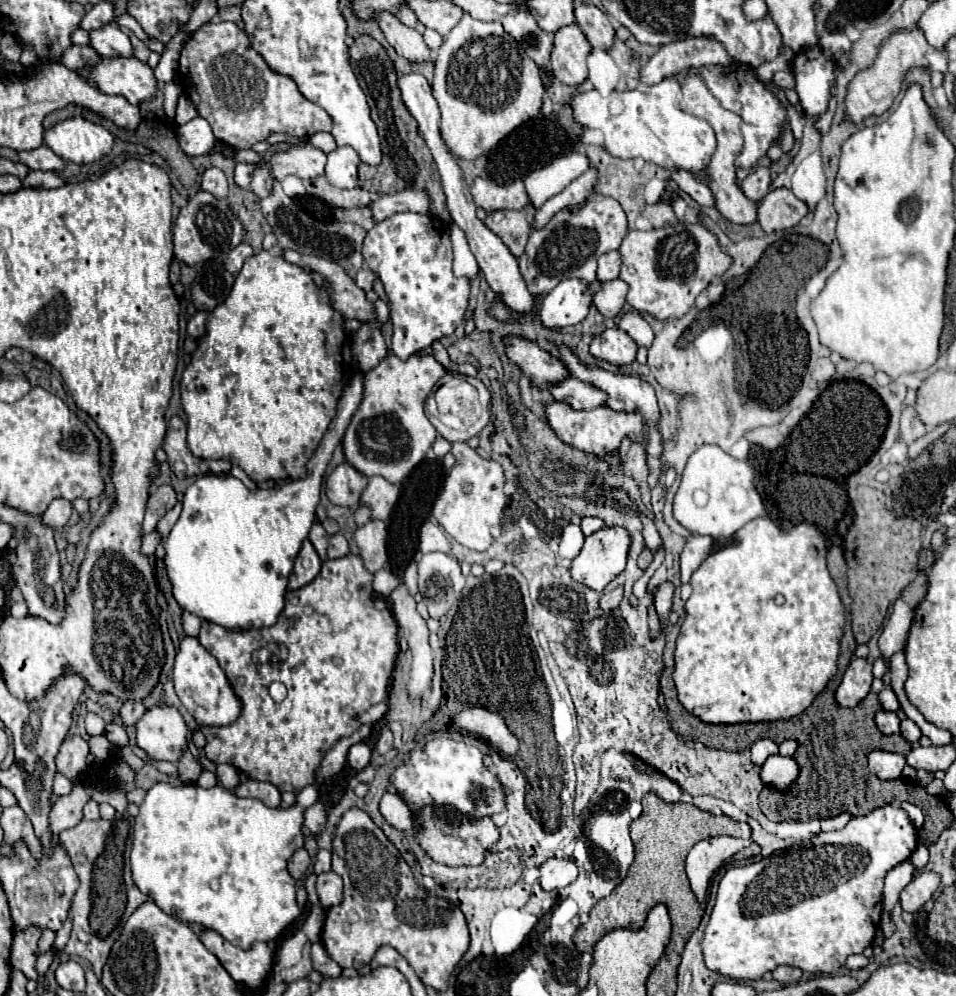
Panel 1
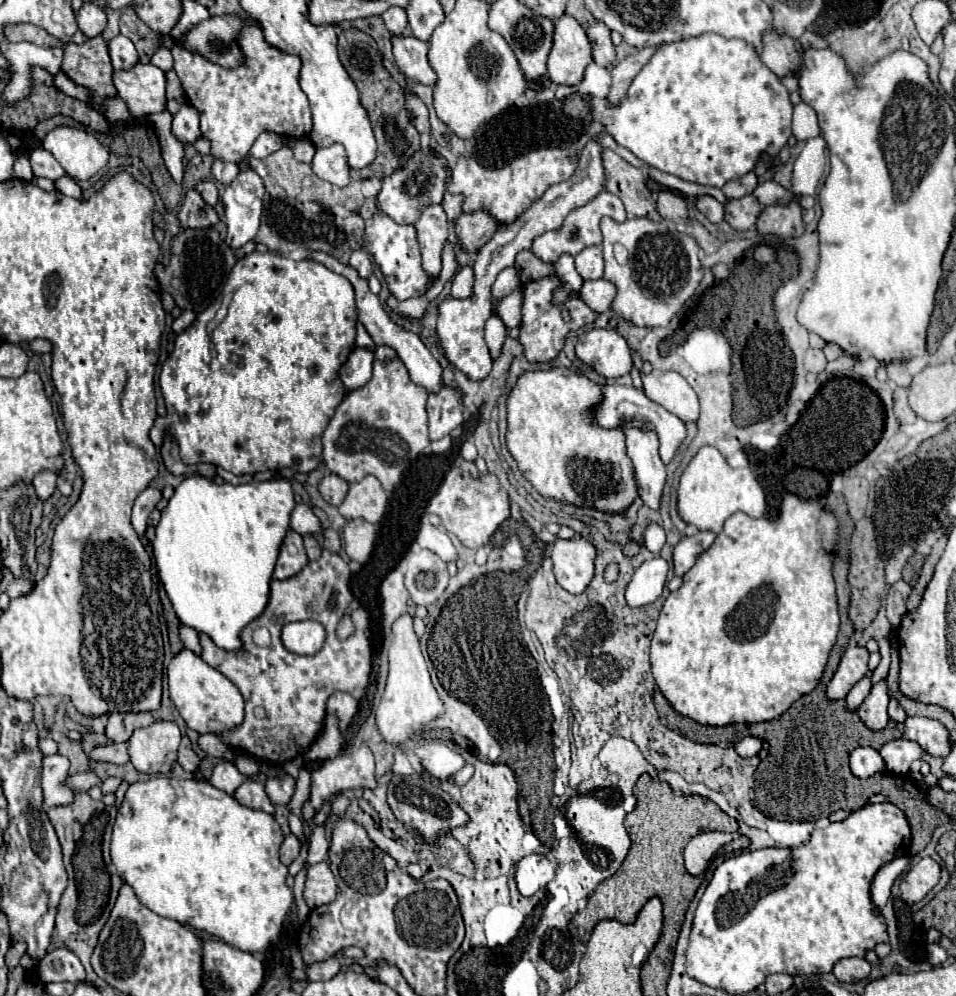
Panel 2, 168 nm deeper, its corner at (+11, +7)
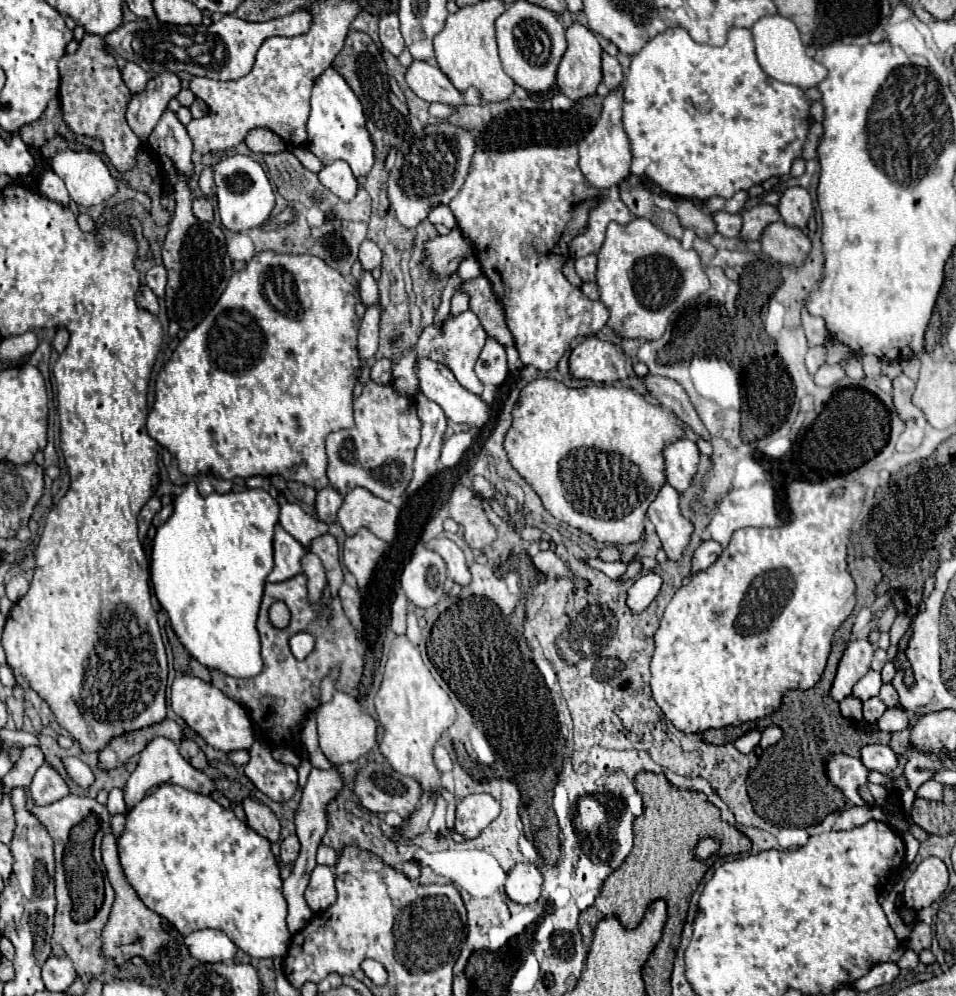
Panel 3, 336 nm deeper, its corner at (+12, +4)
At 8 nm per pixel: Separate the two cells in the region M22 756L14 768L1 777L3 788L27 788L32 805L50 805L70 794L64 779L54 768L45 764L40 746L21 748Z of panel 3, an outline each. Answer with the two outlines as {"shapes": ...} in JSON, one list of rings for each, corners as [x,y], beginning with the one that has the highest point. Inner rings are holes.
{"shapes":[[[[28,746],[21,748],[22,756],[14,768],[1,777],[3,788],[29,788],[38,768],[45,764],[45,757],[40,746]]],[[[44,764],[38,768],[33,778],[27,788],[32,805],[50,805],[70,794],[62,776],[50,765]]]]}

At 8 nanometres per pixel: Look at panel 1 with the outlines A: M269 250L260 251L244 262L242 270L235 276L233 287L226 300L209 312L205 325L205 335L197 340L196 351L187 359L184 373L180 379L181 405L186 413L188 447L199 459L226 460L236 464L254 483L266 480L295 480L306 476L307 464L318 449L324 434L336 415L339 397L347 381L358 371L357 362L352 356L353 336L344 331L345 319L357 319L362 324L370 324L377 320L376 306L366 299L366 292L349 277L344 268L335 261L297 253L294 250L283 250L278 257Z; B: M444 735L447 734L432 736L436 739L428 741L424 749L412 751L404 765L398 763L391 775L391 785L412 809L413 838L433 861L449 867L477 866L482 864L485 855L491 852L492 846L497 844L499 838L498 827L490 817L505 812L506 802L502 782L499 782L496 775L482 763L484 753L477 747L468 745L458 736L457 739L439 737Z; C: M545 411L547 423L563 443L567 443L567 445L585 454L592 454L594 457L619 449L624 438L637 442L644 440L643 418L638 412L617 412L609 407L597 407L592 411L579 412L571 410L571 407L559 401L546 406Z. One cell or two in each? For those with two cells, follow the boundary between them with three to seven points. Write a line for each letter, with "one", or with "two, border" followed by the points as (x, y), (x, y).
A: two, border (281, 253), (284, 259), (317, 272), (325, 279), (332, 305), (345, 318)
B: two, border (412, 813), (428, 804), (448, 803), (472, 816), (489, 817)
C: one

